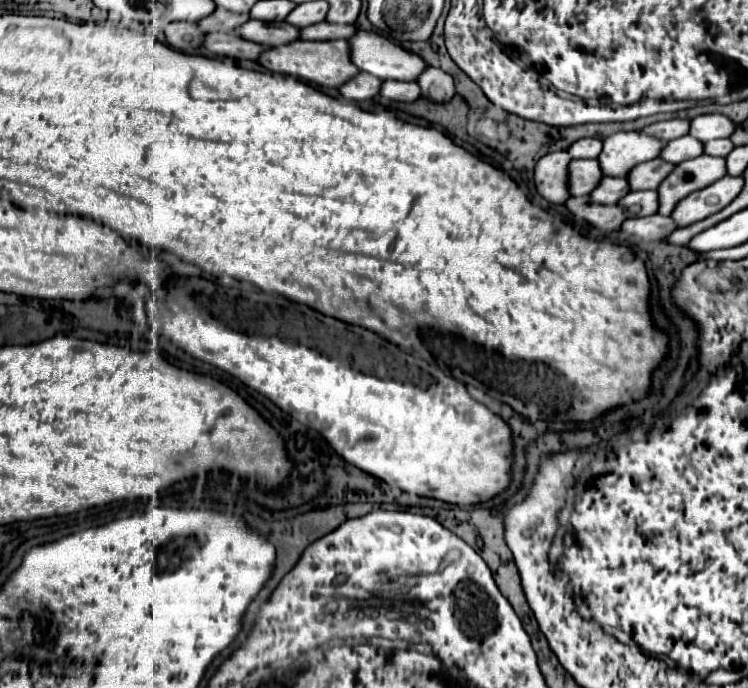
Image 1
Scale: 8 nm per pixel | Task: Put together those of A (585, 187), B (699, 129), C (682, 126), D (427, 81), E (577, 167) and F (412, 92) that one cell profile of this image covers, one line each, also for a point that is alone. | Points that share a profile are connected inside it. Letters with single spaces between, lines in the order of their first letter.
A E
B
C
D
F

